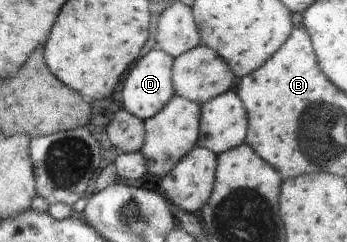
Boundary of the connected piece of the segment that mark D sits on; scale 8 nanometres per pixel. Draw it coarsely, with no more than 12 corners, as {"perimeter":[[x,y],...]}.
{"perimeter":[[155,47],[125,76],[122,106],[145,121],[175,93],[174,59]]}

